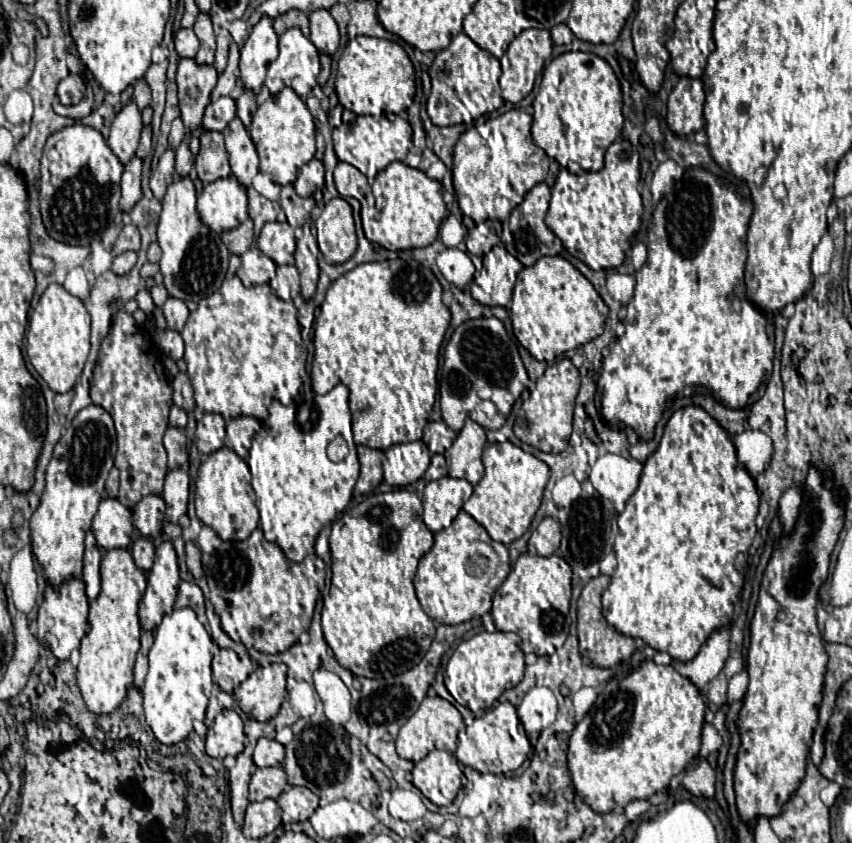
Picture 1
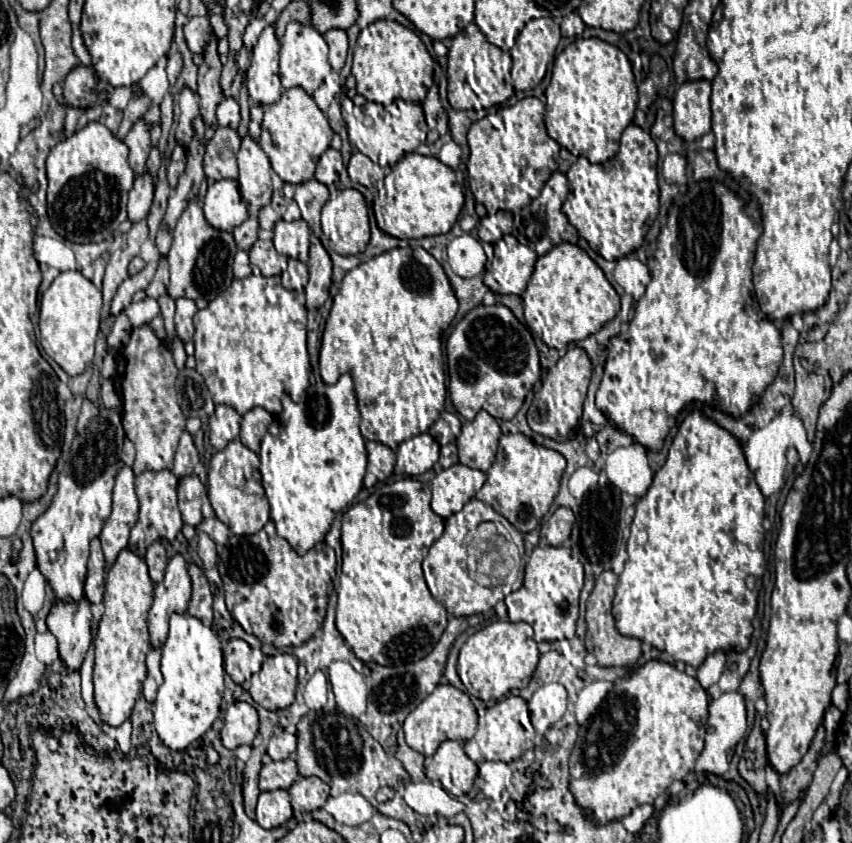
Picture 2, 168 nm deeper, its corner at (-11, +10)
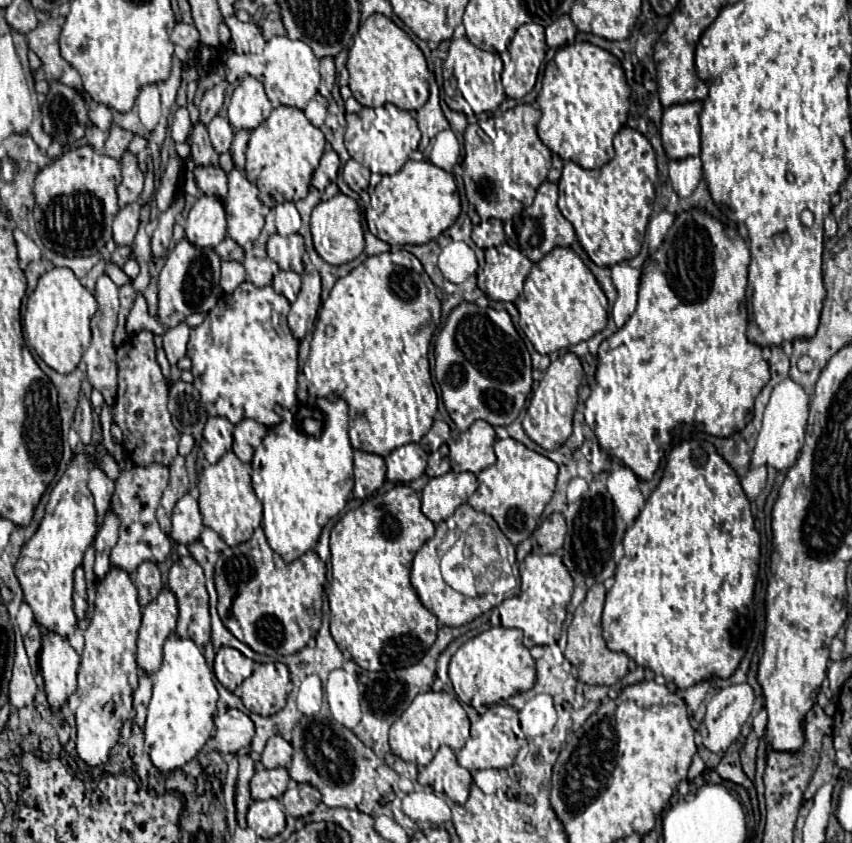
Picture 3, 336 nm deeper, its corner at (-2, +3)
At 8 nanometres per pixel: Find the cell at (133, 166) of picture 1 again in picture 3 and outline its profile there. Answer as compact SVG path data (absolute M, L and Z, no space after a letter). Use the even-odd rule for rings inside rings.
M129 203L119 209L113 223L113 239L117 245L131 245L139 227L139 203Z

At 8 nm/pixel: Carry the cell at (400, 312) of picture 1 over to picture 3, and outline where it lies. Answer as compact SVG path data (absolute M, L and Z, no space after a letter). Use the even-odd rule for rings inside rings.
M401 249L393 253L383 253L383 255L375 255L369 257L363 265L355 267L347 277L339 279L335 283L335 287L331 289L331 295L327 301L323 301L319 310L319 319L313 331L313 341L311 341L311 353L309 353L309 367L311 367L311 383L317 389L319 397L341 397L347 401L349 405L349 437L351 437L351 447L353 449L361 449L367 453L375 453L381 457L387 457L395 447L407 445L407 443L417 443L433 424L433 415L437 413L438 396L433 387L431 373L429 373L429 345L431 345L431 337L435 333L435 329L439 327L441 321L441 301L437 297L437 287L433 285L433 281L429 279L429 275L425 273L423 265L419 263L419 259Z

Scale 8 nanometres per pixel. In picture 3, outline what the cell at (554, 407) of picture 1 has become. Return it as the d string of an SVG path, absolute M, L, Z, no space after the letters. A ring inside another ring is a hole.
M563 353L555 361L551 361L549 369L545 371L543 379L539 381L539 387L532 393L527 415L523 419L523 429L539 447L543 449L557 449L567 441L571 435L571 423L573 423L573 411L577 405L577 391L583 379L583 367L579 357L575 353Z

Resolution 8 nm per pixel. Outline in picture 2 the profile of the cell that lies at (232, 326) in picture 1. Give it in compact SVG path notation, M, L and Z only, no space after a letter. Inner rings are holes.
M248 276L234 280L226 292L216 296L208 308L194 316L194 346L196 346L196 370L204 376L204 382L212 394L214 404L232 406L238 414L246 414L254 406L268 410L270 414L282 412L282 394L290 394L294 402L302 402L310 386L310 360L306 352L306 304L304 294L286 290L280 284L280 276Z

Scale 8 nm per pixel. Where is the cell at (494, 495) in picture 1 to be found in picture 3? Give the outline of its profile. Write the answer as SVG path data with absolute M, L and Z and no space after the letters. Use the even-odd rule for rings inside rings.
M499 439L495 443L495 455L497 455L497 463L483 469L477 475L479 487L469 497L467 503L475 511L483 511L483 513L491 515L497 521L503 535L513 545L519 545L521 541L531 537L545 505L553 497L557 465L551 459L547 459L545 455L539 455L539 453L527 449L523 443L519 443L515 439Z

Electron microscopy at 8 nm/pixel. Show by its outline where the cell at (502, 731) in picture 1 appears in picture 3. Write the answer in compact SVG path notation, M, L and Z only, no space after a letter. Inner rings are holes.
M493 705L489 707L477 723L471 725L471 735L463 749L457 751L457 761L461 767L469 771L479 771L479 769L507 769L513 765L517 751L527 745L527 739L523 733L517 733L519 727L519 717L517 711L509 705Z

